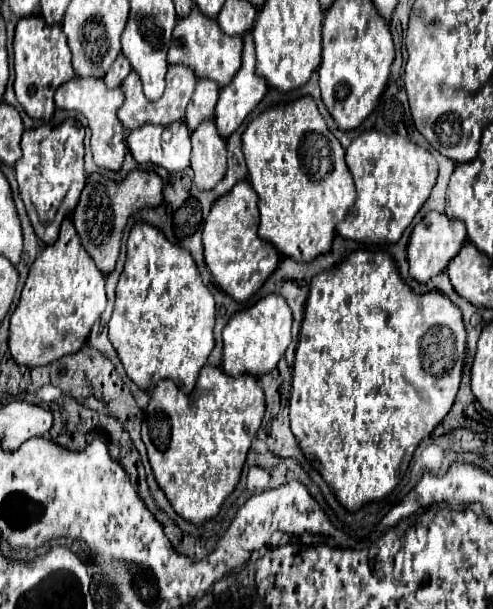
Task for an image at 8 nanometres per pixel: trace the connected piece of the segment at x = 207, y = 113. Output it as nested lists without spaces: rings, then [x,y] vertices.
[[[200,79],[196,85],[196,91],[190,99],[190,105],[186,109],[186,125],[190,131],[194,131],[204,119],[212,119],[214,117],[214,107],[218,101],[218,85],[214,85],[214,81],[210,79]]]

